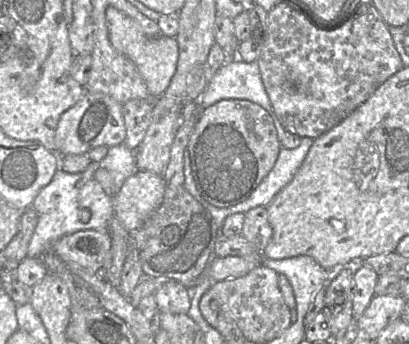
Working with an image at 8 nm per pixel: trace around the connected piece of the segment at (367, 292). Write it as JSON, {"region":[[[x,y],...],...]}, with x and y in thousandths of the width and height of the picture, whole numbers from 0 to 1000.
{"region":[[[875,770],[866,782],[861,834],[861,913],[866,933],[875,930],[907,869],[917,860],[917,831],[924,814],[922,794],[900,776]]]}

